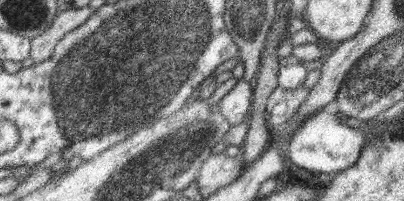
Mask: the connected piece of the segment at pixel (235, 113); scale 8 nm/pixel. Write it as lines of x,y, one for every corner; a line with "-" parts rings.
238,79
235,85
216,103
216,108
220,114
231,125
236,125
245,121
250,111
250,101
252,99
252,84

